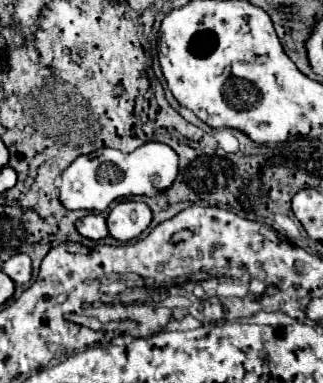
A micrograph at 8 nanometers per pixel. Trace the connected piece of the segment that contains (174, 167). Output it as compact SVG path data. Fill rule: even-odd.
M151 141L137 147L131 153L121 153L119 149L103 147L95 153L77 157L65 171L61 183L61 203L67 209L87 209L105 211L115 199L147 195L157 197L169 189L179 171L179 155L165 143Z

